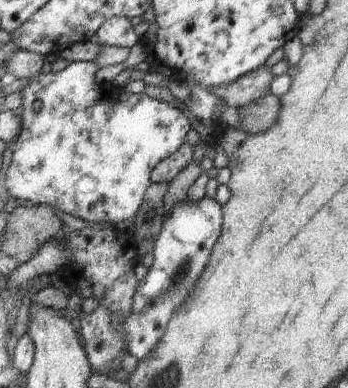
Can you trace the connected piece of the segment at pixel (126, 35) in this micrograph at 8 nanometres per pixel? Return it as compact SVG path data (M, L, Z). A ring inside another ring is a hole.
M111 17L100 24L94 39L101 45L107 44L131 48L139 42L139 33L140 30L136 30L128 18Z

